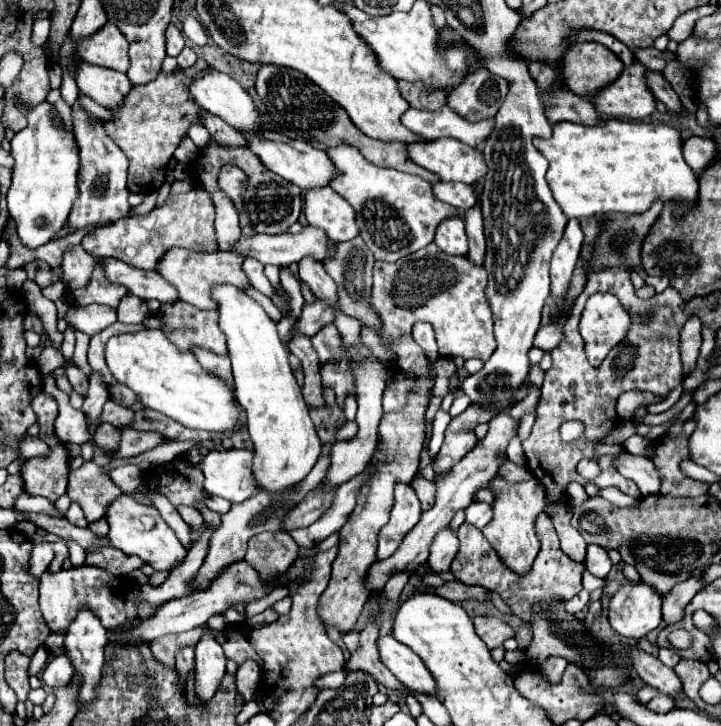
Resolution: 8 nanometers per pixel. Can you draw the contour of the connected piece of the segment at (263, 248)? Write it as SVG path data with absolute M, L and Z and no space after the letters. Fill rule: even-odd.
M304 226L298 234L278 234L278 236L268 236L268 234L256 234L250 238L240 238L238 244L234 244L232 252L244 254L246 258L256 258L262 264L274 264L278 268L288 268L290 264L298 264L302 258L314 258L318 262L324 262L334 254L334 242L328 242L328 236L320 232L320 228Z

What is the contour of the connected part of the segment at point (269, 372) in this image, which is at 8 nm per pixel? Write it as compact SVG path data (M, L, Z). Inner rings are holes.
M230 284L216 286L212 298L218 300L220 328L228 340L236 400L248 412L248 432L254 442L254 480L258 490L282 492L308 476L322 454L322 442L308 416L300 386L290 370L288 350L280 342L276 324L268 318L264 308L246 292Z

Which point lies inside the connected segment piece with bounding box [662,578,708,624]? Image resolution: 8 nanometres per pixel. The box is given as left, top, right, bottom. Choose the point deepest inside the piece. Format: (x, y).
(674, 602)

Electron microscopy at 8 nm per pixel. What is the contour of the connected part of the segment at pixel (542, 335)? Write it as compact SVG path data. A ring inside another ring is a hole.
M558 316L554 322L550 322L548 326L540 328L536 338L534 338L534 346L540 348L540 350L550 350L550 344L558 344L560 338L562 338L562 326L564 326L566 318L564 316Z

